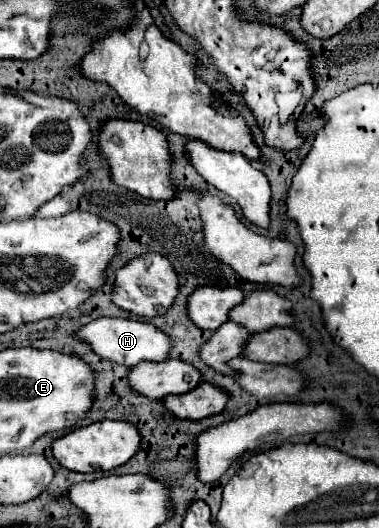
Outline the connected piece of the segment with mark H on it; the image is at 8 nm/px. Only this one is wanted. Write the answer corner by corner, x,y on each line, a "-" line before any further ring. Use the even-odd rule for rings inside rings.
97,317
91,323
79,327
73,333
75,339
89,343
89,347
107,361
119,363
119,365
135,365
141,361
163,361
167,359
169,353
169,339
163,335
155,325
151,323
141,323
141,321
131,321
131,319
113,319
113,317

